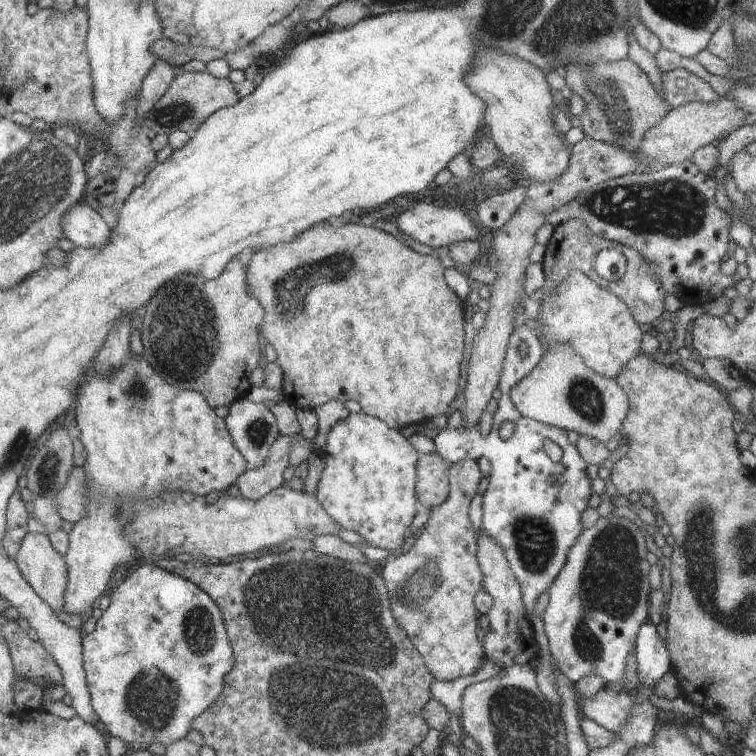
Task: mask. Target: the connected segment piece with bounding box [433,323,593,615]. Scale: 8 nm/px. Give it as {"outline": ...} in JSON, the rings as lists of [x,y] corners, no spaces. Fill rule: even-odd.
{"outline":[[[529,323],[516,326],[512,331],[507,346],[507,355],[504,359],[500,382],[497,388],[502,391],[498,399],[498,409],[493,414],[493,425],[488,435],[481,433],[479,425],[472,428],[444,428],[433,439],[437,453],[449,464],[456,464],[462,460],[479,459],[484,456],[492,465],[490,482],[483,493],[482,528],[504,549],[505,557],[509,562],[514,576],[518,579],[523,594],[526,614],[535,612],[536,601],[541,594],[553,585],[558,574],[563,569],[567,554],[571,546],[576,544],[580,533],[583,531],[582,513],[589,507],[588,500],[592,496],[591,479],[587,473],[587,462],[580,456],[576,445],[568,441],[567,433],[558,427],[542,424],[530,417],[525,417],[518,412],[512,402],[510,391],[519,382],[522,382],[544,356],[546,346],[537,336],[534,325]],[[520,344],[526,344],[526,354],[520,352]],[[502,422],[514,422],[514,434],[508,440],[500,439],[498,431]],[[549,438],[563,450],[563,458],[555,463],[544,451],[544,440]]]}

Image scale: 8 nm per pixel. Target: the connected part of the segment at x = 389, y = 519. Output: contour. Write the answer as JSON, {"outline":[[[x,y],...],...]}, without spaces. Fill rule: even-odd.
{"outline":[[[362,410],[350,413],[328,430],[326,446],[320,456],[324,468],[318,480],[315,497],[340,529],[360,534],[368,546],[384,548],[391,552],[401,550],[404,547],[404,532],[412,524],[416,514],[429,511],[429,508],[417,499],[415,491],[419,455],[398,428],[393,429],[379,418]]]}

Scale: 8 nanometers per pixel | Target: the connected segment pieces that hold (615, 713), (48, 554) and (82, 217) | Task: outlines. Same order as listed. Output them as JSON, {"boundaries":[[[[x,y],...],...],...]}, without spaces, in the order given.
{"boundaries":[[[[604,688],[591,697],[582,697],[578,702],[585,717],[613,733],[617,733],[625,723],[634,704],[628,693]]],[[[26,533],[17,547],[17,552],[11,557],[26,582],[51,609],[63,611],[63,596],[67,583],[67,566],[64,556],[52,546],[47,535],[42,533]]],[[[84,202],[71,206],[65,212],[61,227],[63,236],[81,247],[101,247],[108,242],[111,231],[108,222]]]]}

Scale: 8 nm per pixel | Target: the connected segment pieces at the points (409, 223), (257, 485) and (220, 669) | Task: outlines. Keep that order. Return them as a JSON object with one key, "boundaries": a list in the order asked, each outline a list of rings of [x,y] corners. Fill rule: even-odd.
{"boundaries":[[[[413,202],[403,212],[399,212],[398,219],[396,221],[399,232],[406,234],[408,238],[420,242],[420,244],[427,244],[434,249],[440,248],[440,246],[450,246],[451,243],[460,241],[478,241],[477,235],[479,229],[476,228],[471,218],[458,207],[440,206],[423,203]]],[[[301,432],[296,436],[279,435],[269,450],[267,461],[260,468],[242,473],[234,486],[224,490],[224,494],[236,493],[247,499],[258,500],[282,486],[283,472],[289,466],[290,444],[302,439],[306,438]]],[[[154,564],[140,566],[118,587],[110,591],[109,594],[110,604],[106,611],[102,611],[102,616],[97,620],[95,630],[82,636],[83,669],[86,684],[91,694],[92,708],[96,711],[100,724],[104,727],[105,734],[124,740],[130,748],[141,747],[144,749],[147,749],[151,744],[169,745],[184,739],[186,734],[192,729],[192,721],[216,702],[225,685],[224,677],[234,666],[235,654],[230,644],[219,606],[193,582],[158,568]]]]}

